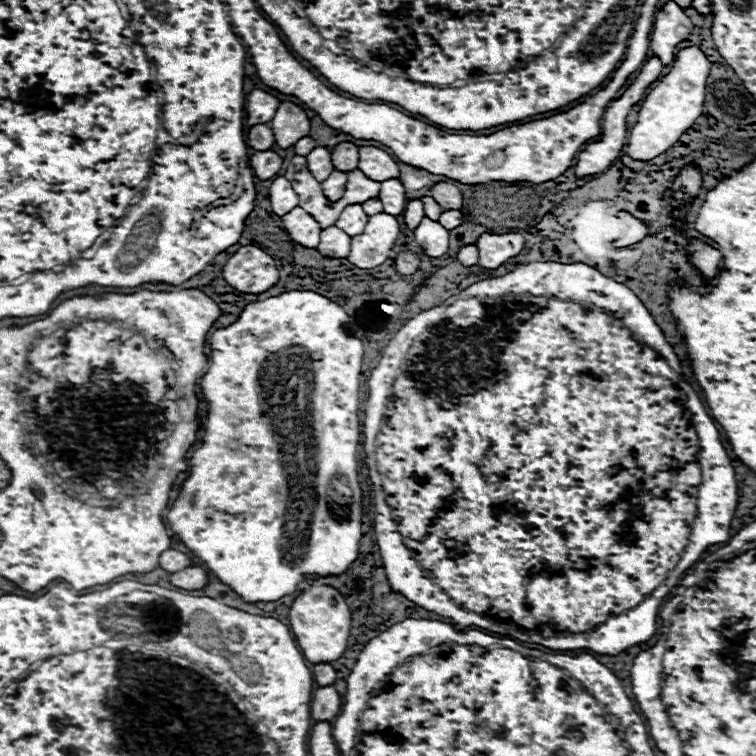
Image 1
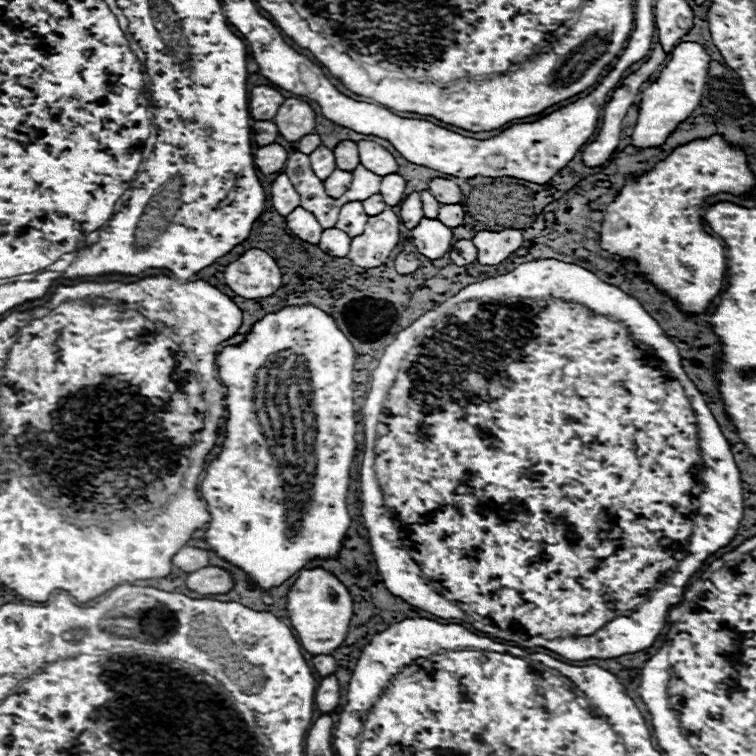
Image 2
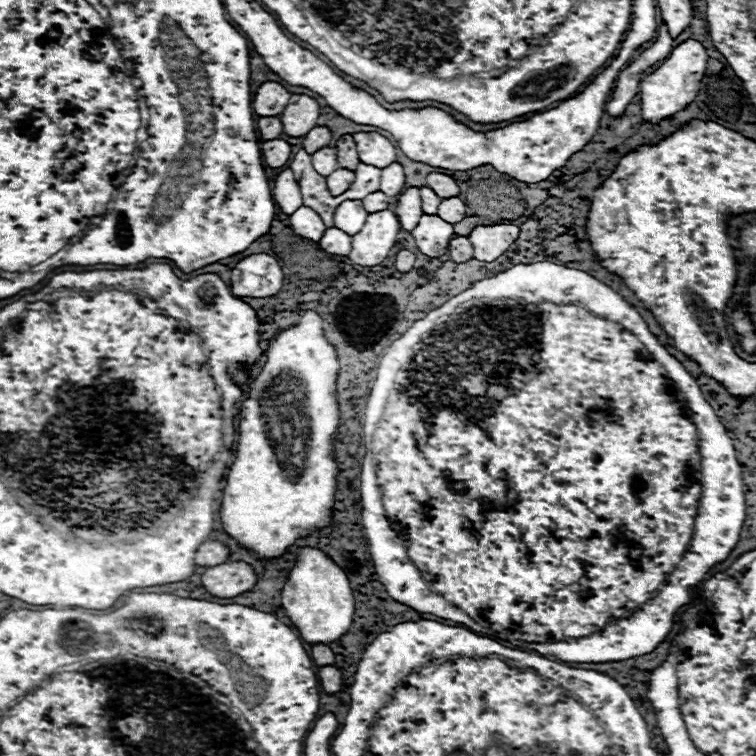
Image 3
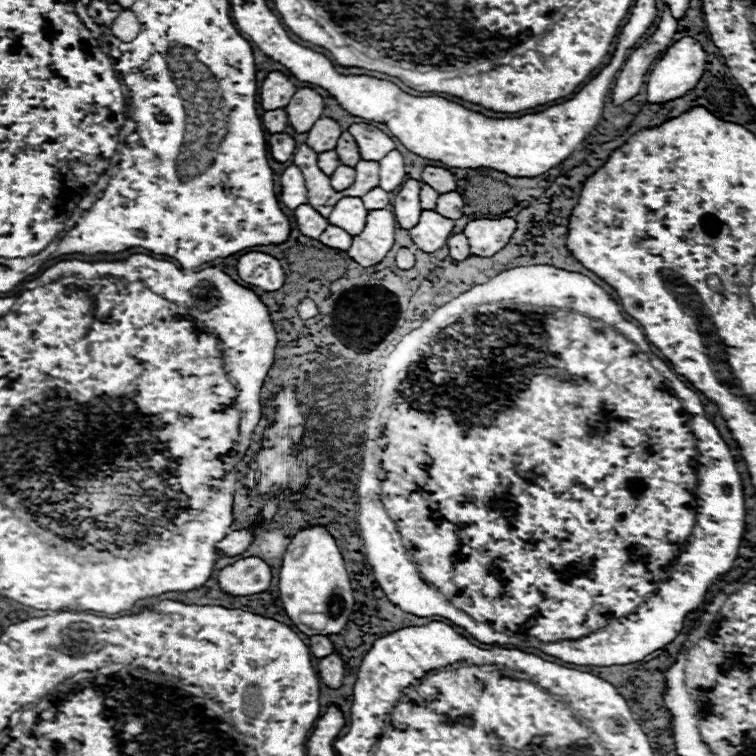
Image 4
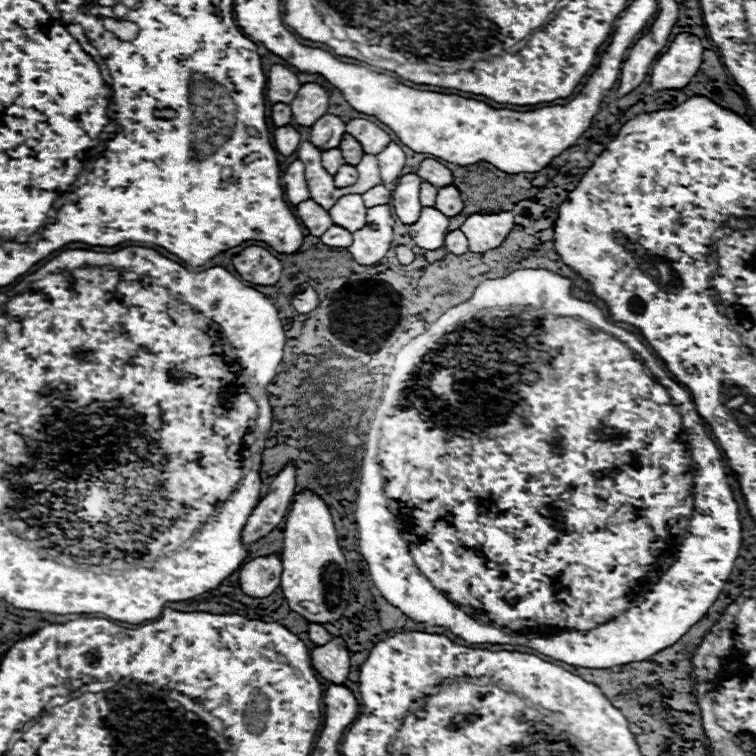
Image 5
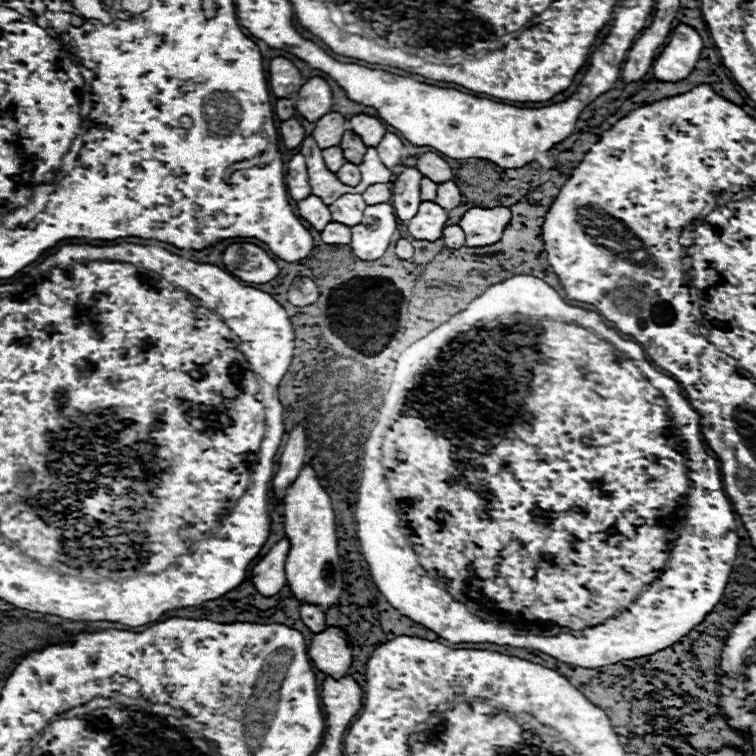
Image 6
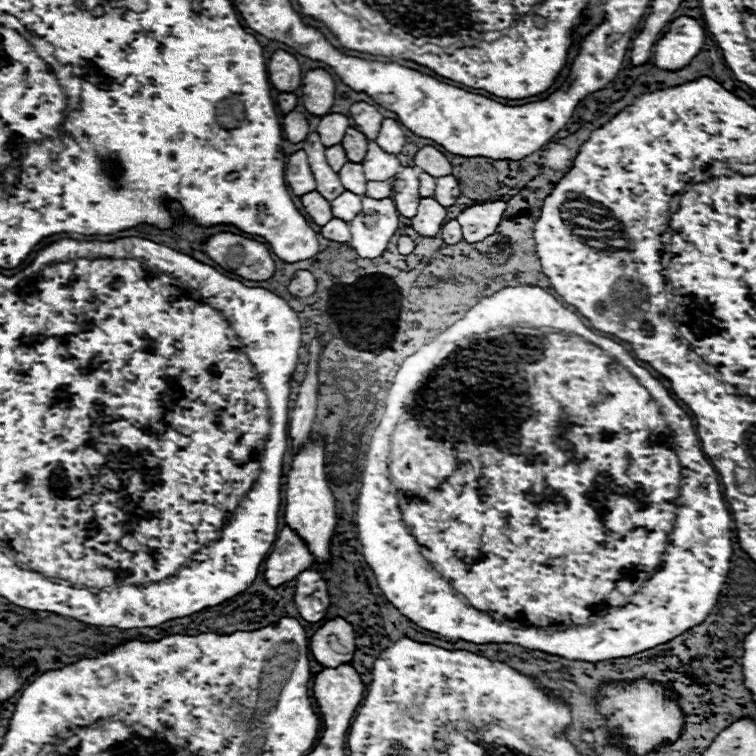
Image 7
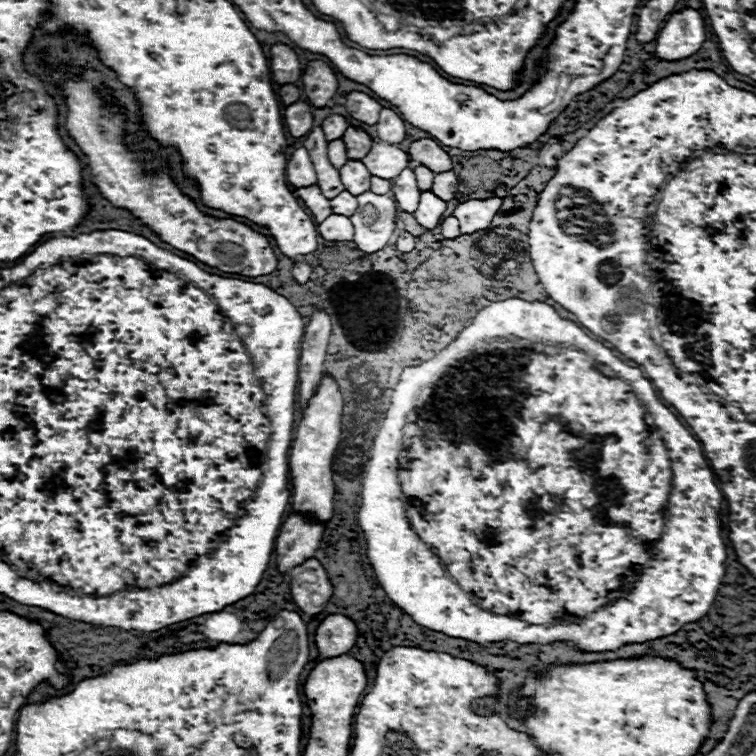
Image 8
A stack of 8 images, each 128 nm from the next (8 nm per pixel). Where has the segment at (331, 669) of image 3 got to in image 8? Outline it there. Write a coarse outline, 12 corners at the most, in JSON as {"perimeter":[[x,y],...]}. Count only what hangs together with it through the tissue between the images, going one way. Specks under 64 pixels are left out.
{"perimeter":[[330,614],[316,628],[324,658],[348,654],[358,628],[344,614]]}

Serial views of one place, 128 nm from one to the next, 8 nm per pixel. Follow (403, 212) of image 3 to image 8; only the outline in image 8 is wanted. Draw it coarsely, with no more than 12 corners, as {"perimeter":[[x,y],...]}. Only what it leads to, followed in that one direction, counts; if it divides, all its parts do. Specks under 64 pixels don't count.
{"perimeter":[[412,168],[392,180],[392,194],[402,212],[418,208],[420,188]]}

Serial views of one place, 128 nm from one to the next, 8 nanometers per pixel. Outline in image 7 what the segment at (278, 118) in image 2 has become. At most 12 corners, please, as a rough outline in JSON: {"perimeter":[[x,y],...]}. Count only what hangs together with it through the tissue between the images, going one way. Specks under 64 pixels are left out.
{"perimeter":[[324,68],[302,78],[302,104],[324,116],[334,104],[336,84]]}

